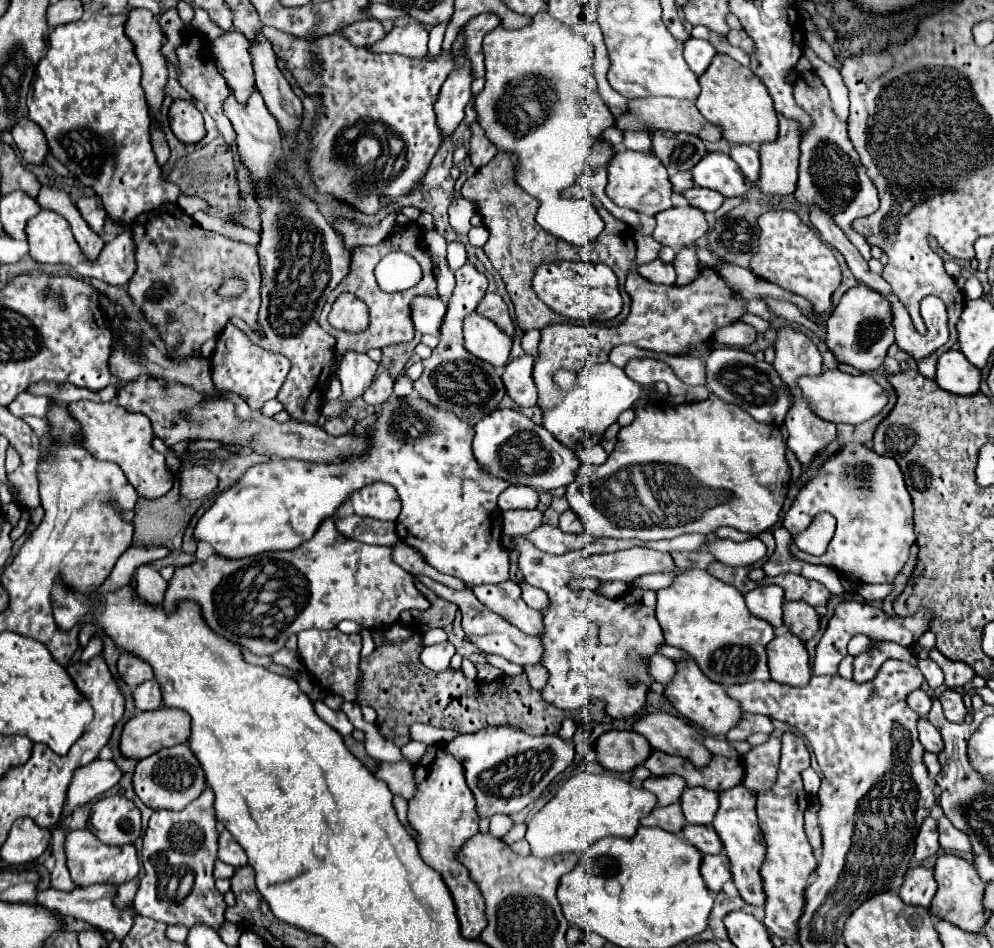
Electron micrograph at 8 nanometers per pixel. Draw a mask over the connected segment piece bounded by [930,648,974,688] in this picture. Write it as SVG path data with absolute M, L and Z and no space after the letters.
M936 648L930 652L930 658L940 666L944 673L945 685L949 688L962 688L970 676L974 676L974 670L962 661L951 661L942 656Z

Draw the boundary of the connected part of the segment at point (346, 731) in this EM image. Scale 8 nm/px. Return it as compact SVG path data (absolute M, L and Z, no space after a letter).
M316 700L316 702L314 702L314 708L316 708L318 716L320 716L326 724L330 724L334 730L338 730L342 736L350 736L350 734L352 734L354 726L350 724L350 720L346 718L346 714L344 714L342 710L330 710L322 700Z

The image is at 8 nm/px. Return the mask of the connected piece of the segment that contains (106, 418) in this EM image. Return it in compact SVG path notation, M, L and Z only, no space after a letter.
M80 400L80 402L68 404L68 408L70 408L70 414L82 424L82 438L84 438L86 450L98 460L116 462L140 496L160 498L172 488L174 472L166 466L164 454L158 454L152 448L154 434L150 428L150 420L146 420L146 416L126 412L124 408L118 408L118 404L114 402L96 404L96 402Z

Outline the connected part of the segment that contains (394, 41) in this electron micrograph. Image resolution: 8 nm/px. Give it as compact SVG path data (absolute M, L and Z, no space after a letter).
M412 22L404 28L394 28L392 32L386 34L382 42L376 42L368 48L374 52L396 52L406 58L422 60L428 54L426 44L428 44L428 32L424 30L422 24Z

